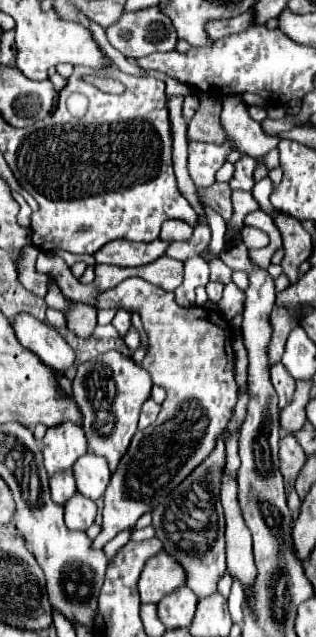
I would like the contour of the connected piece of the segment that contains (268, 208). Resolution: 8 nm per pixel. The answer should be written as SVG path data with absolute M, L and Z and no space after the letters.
M262 179L262 181L258 181L256 185L254 185L254 189L252 189L252 195L254 195L254 199L260 203L260 209L264 211L264 213L268 213L268 215L272 215L272 217L276 217L278 213L272 209L272 205L270 205L270 193L272 193L272 179Z

